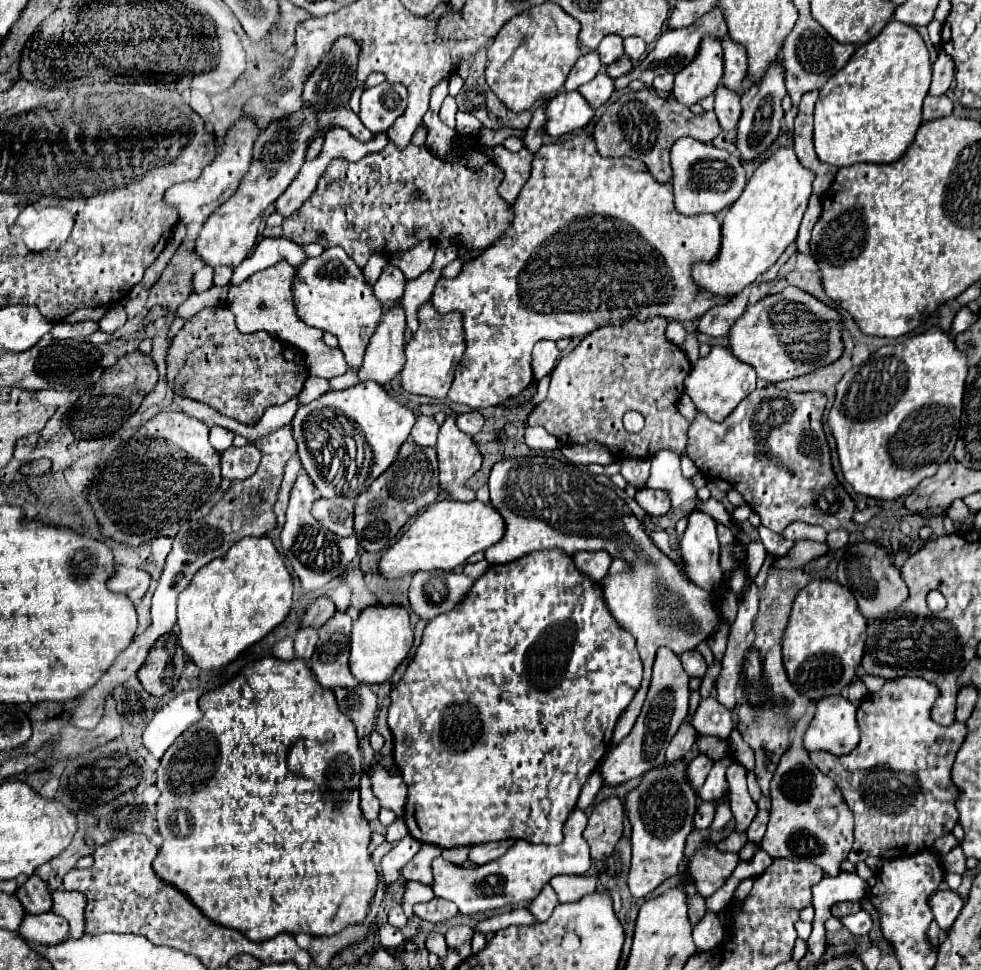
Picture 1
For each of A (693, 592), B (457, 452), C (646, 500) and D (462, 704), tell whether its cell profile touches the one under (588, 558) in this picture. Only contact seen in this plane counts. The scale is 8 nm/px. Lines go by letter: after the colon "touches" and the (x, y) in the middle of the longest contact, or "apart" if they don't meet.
A: touches (595, 550)
B: apart
C: apart
D: touches (581, 571)

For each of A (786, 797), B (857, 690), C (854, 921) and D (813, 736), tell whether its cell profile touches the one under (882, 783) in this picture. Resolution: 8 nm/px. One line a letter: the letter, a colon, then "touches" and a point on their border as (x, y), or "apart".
A: touches (841, 795)
B: touches (862, 699)
C: apart
D: touches (852, 749)

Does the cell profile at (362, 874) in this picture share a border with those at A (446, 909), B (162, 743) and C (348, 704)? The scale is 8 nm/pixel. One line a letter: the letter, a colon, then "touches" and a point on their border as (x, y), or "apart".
A: apart
B: touches (188, 727)
C: touches (347, 715)

